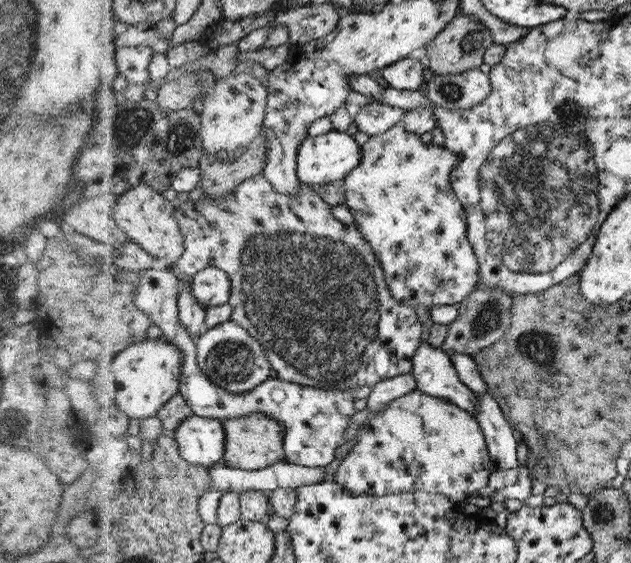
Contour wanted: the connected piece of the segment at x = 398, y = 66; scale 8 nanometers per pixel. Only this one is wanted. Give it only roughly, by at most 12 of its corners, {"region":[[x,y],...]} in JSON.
{"region":[[405,58],[381,70],[389,87],[416,90],[420,61]]}

